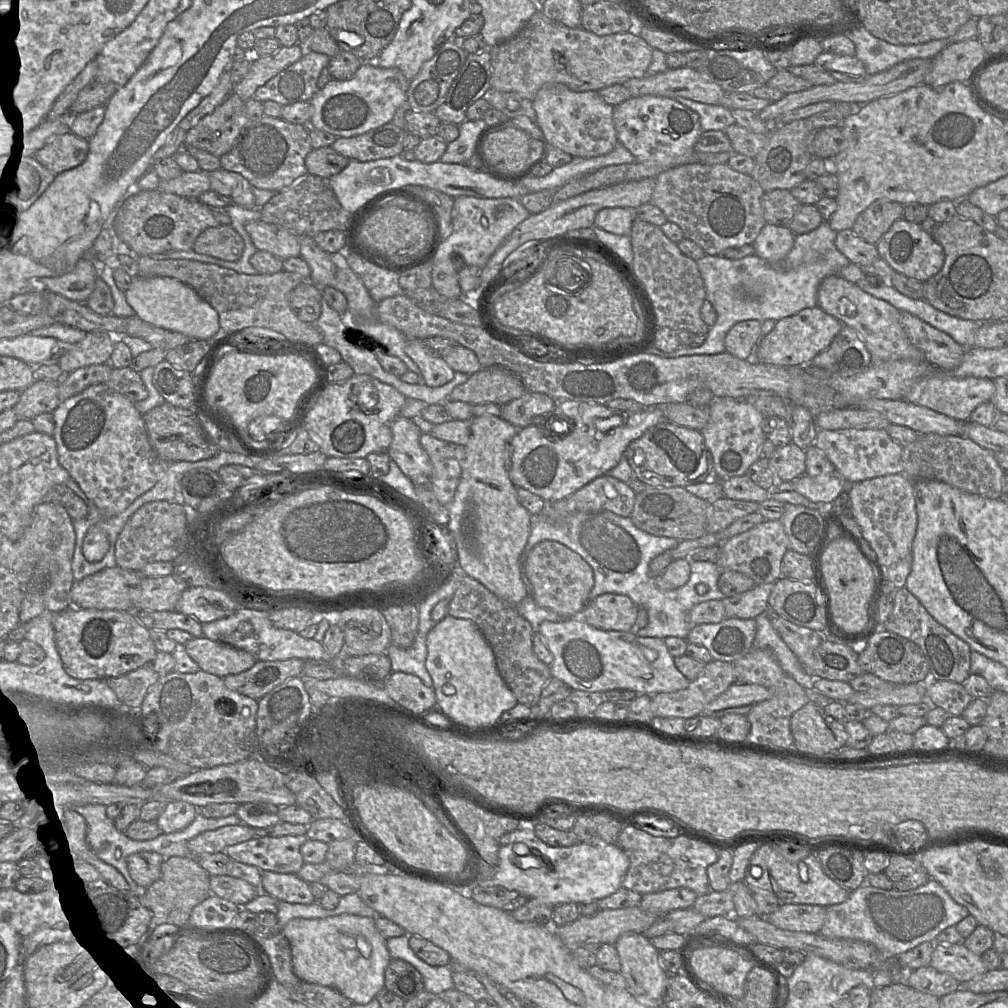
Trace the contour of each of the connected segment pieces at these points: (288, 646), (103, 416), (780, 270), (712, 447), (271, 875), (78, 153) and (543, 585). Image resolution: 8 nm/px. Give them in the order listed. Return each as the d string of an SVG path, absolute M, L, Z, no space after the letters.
M239 608L233 615L202 623L203 635L211 640L229 644L252 654L258 661L282 661L288 659L331 660L322 642L308 639L297 632L275 627L270 619L270 612Z
M105 383L92 385L83 392L62 402L54 411L54 440L58 458L86 496L100 510L100 521L90 530L89 554L93 562L101 561L110 549L110 539L105 520L127 509L137 498L148 492L161 479L170 462L160 458L148 439L143 415L134 403L122 394L110 389Z
M825 221L809 233L795 235L793 248L782 267L774 267L755 254L741 259L705 254L697 260L697 265L704 282L706 300L717 313L716 322L710 327L701 346L680 346L673 352L662 352L662 358L723 353L726 351L726 334L736 323L745 320L778 321L805 308L817 306L817 292L821 281L827 276L838 275L850 263L837 249L836 236L837 232Z
M715 397L708 406L709 421L701 430L705 444L713 458L714 476L723 481L743 476L760 459L759 452L766 440L762 429L765 414L745 399Z
M261 871L261 874L261 892L289 903L308 905L316 902L309 884L296 874L272 871Z
M68 132L56 137L39 156L55 173L61 173L82 164L88 152L89 141Z
M552 540L539 542L531 549L524 563L524 574L531 583L536 604L564 619L581 615L594 586L592 567L578 553Z

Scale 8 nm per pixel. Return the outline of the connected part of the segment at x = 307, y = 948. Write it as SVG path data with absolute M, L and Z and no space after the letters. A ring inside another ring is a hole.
M352 914L321 919L294 918L285 925L281 933L290 943L293 971L301 980L333 988L359 1005L369 1003L385 987L385 970L391 956L386 938L378 931L373 918Z

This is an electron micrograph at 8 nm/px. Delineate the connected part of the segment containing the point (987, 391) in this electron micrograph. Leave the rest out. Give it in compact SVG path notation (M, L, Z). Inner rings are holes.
M937 371L935 375L918 381L904 399L958 421L969 421L974 409L980 404L990 401L994 393L994 381L989 378L957 378L950 372Z

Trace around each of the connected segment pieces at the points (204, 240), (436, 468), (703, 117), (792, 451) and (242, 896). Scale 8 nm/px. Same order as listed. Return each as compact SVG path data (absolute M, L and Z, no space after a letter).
M219 223L205 229L195 240L192 250L226 261L238 260L244 250L244 241L231 225Z
M422 433L420 444L433 464L431 481L441 505L449 504L459 485L465 458L465 446Z
M681 96L669 98L677 99L677 101L698 113L702 132L724 130L728 126L736 124L731 111L722 105L706 104Z
M794 443L776 447L768 459L777 481L795 481L805 474L806 452Z
M231 875L211 876L210 887L213 895L228 899L240 908L259 894L255 886Z

